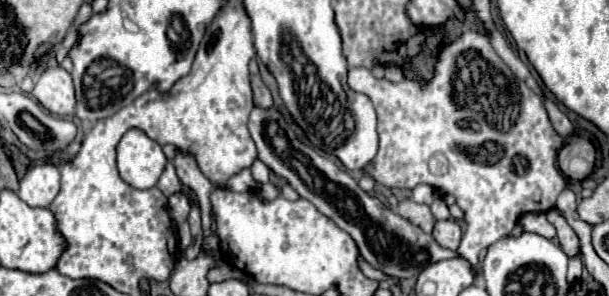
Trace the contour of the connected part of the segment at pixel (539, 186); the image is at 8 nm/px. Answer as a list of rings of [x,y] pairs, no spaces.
[[[463,29],[455,41],[441,47],[431,81],[403,79],[391,83],[387,79],[375,79],[365,67],[355,67],[349,71],[347,83],[353,91],[369,95],[377,111],[379,151],[363,173],[391,189],[413,189],[425,183],[441,197],[455,195],[457,205],[465,211],[467,223],[457,253],[477,266],[481,249],[509,235],[521,215],[531,211],[545,213],[555,207],[557,195],[565,189],[565,177],[555,165],[563,137],[553,129],[541,99],[525,81],[515,79],[513,71],[491,47],[489,37],[469,37],[467,31],[471,29]]]

